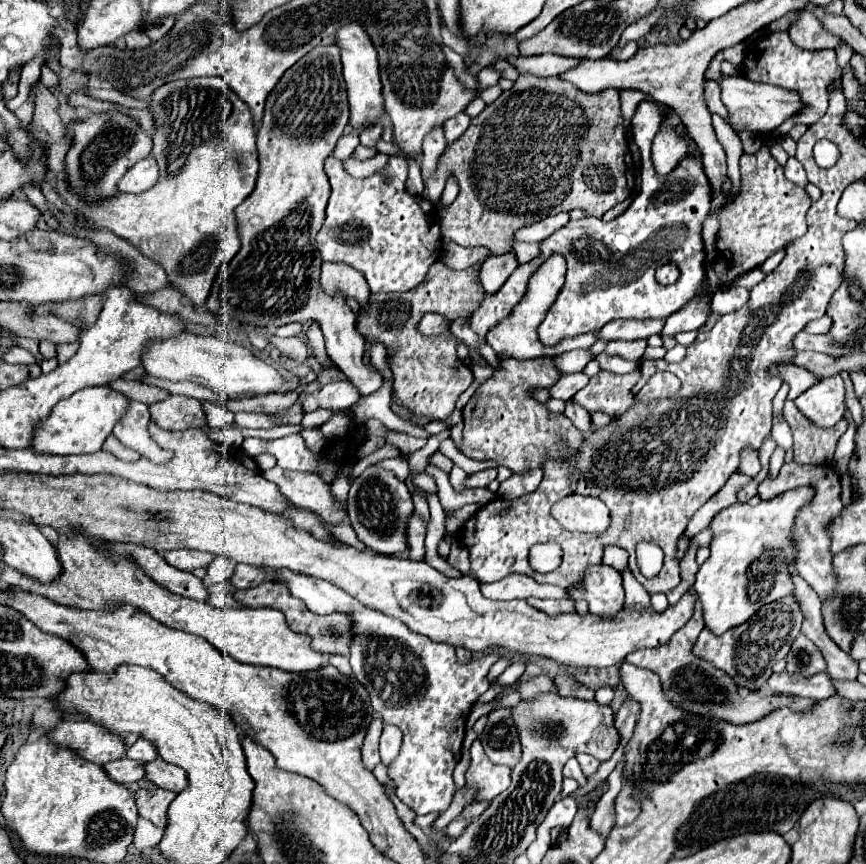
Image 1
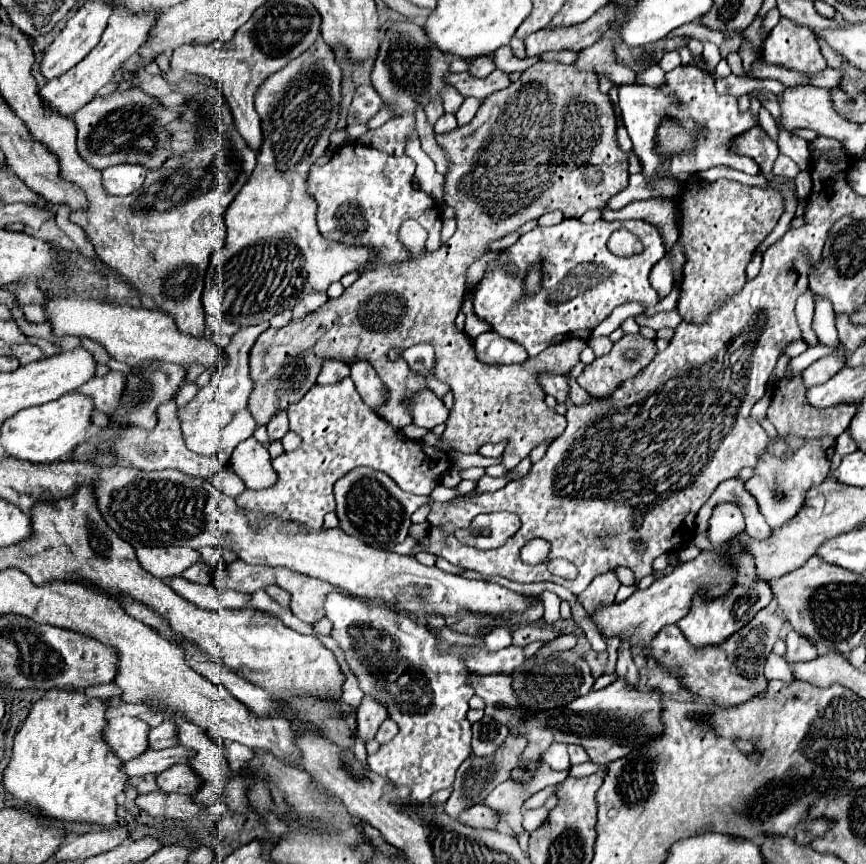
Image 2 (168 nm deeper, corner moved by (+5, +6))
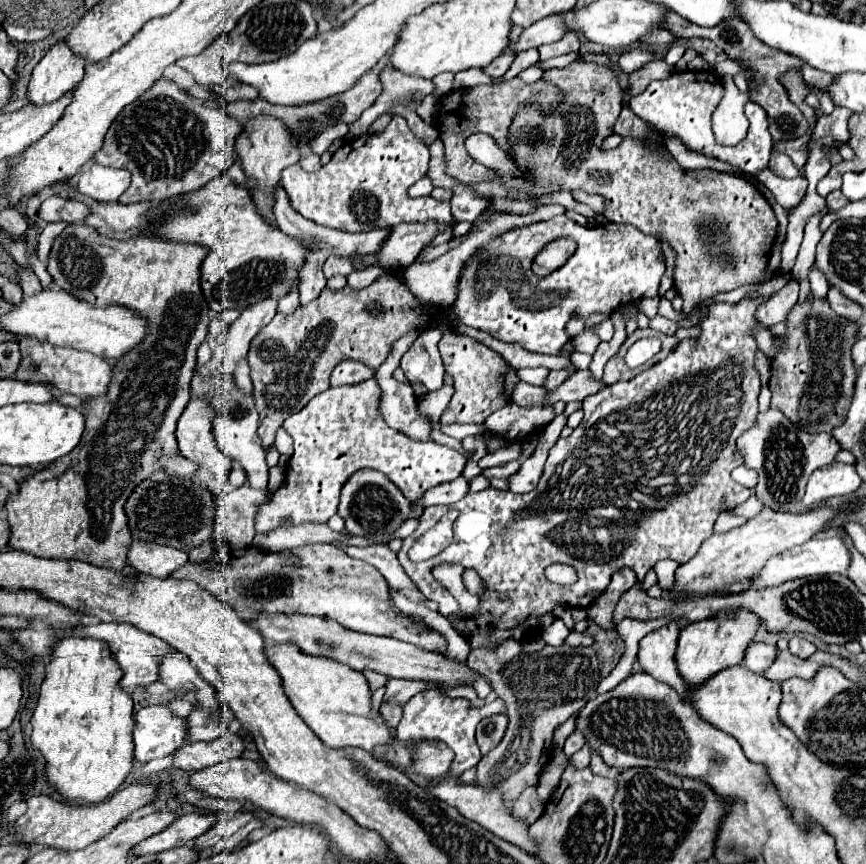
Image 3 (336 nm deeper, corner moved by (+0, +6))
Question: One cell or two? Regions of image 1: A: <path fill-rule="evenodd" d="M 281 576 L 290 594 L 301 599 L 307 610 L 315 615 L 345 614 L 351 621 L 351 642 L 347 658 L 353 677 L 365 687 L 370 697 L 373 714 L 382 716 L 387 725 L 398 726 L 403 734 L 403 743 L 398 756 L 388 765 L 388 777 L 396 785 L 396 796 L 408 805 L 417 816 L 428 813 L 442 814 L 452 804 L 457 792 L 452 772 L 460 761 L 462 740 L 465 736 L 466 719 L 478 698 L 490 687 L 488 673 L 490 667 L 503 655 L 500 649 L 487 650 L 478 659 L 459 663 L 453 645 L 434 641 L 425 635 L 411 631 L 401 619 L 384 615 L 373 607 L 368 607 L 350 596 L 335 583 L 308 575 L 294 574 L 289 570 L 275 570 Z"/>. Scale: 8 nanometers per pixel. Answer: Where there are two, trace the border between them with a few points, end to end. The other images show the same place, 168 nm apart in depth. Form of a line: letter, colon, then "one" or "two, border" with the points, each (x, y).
A: one

